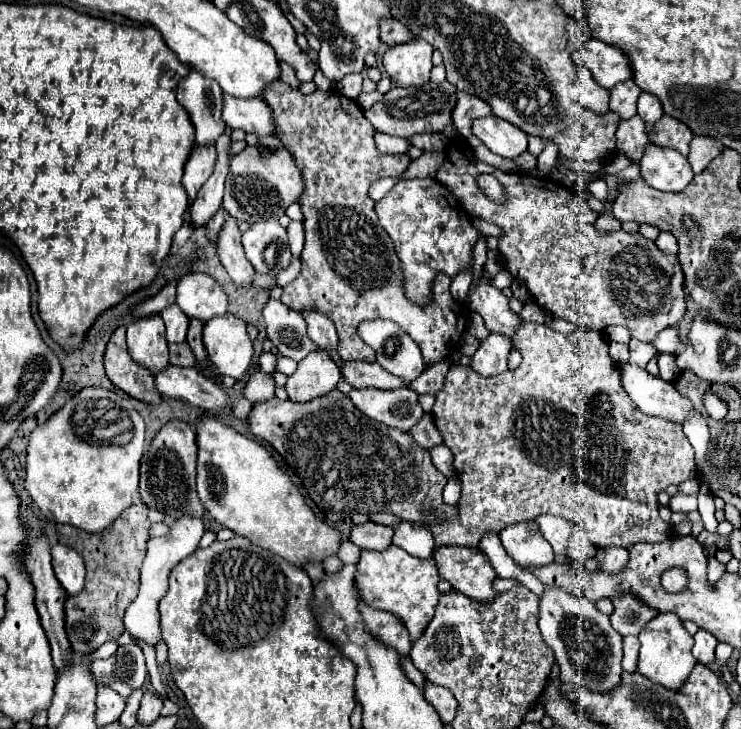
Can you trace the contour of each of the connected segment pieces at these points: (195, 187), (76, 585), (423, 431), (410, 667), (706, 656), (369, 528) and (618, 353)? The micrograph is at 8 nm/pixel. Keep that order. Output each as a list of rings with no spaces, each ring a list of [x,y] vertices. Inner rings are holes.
[[[195,146],[187,164],[185,164],[185,174],[181,180],[185,190],[187,190],[189,202],[193,202],[197,198],[197,192],[211,176],[213,166],[215,166],[215,146],[211,146],[211,148]]]
[[[55,544],[51,548],[51,556],[53,556],[55,576],[65,588],[65,592],[71,596],[81,592],[85,580],[85,564],[81,554],[65,544]]]
[[[425,414],[417,424],[415,428],[409,430],[409,436],[423,448],[433,448],[435,444],[441,442],[441,436],[439,436],[439,430],[435,428],[435,422],[433,422],[433,416],[431,414]]]
[[[401,656],[401,666],[406,673],[408,679],[419,688],[423,688],[425,676],[414,666],[409,657]]]
[[[699,630],[695,634],[693,656],[703,664],[711,664],[715,660],[715,646],[717,646],[715,636],[711,636],[707,630]]]
[[[365,522],[365,524],[353,524],[349,540],[363,550],[385,550],[391,544],[391,536],[393,536],[391,526]]]
[[[613,342],[609,346],[609,352],[611,352],[611,358],[615,360],[615,364],[625,364],[629,362],[629,346],[627,344],[617,344]]]

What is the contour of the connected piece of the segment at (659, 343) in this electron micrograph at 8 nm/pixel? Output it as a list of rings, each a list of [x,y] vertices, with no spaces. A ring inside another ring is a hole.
[[[665,328],[663,332],[657,334],[657,338],[653,340],[653,346],[661,354],[677,354],[677,352],[683,350],[685,344],[681,342],[677,328]]]

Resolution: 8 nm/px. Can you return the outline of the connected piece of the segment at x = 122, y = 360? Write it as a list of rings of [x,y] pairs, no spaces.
[[[119,326],[107,342],[105,370],[107,378],[129,396],[143,400],[147,404],[159,404],[161,394],[153,384],[151,372],[145,366],[139,366],[135,360],[131,360],[127,352],[125,326]]]

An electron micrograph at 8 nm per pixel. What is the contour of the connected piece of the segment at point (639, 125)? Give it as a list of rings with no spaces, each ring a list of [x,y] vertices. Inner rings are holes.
[[[639,116],[619,122],[617,130],[617,150],[625,152],[633,162],[639,162],[643,156],[643,148],[649,142],[645,132],[645,122]]]

